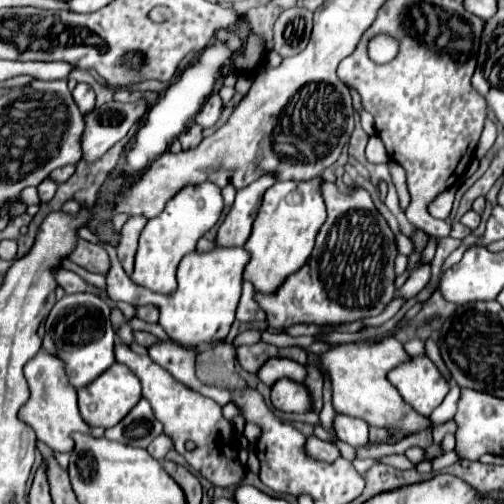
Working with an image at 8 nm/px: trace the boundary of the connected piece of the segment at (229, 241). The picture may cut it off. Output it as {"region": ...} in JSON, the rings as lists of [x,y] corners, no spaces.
{"region":[[[262,175],[252,185],[236,191],[234,205],[226,213],[222,225],[218,227],[218,233],[216,233],[218,247],[242,247],[246,243],[246,239],[250,237],[250,231],[252,231],[254,217],[260,209],[262,195],[274,183],[276,183],[276,179],[272,175]]]}

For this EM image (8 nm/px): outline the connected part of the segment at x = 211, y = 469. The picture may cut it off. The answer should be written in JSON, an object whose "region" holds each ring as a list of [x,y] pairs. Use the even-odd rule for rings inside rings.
{"region":[[[116,339],[116,361],[124,363],[142,383],[142,397],[150,401],[156,419],[164,425],[166,435],[174,439],[174,449],[188,461],[188,465],[198,471],[212,485],[228,487],[240,485],[246,475],[246,467],[238,459],[238,435],[232,423],[222,415],[222,405],[202,393],[190,389],[188,385],[174,379],[166,369],[156,365],[148,355],[136,355],[128,345]],[[186,441],[192,441],[196,449],[188,451]]]}

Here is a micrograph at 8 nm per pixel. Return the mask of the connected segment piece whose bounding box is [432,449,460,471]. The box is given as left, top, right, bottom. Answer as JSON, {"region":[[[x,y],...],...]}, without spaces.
{"region":[[[454,449],[454,451],[448,451],[448,453],[440,455],[440,457],[436,457],[436,459],[432,461],[432,467],[434,467],[434,471],[438,471],[438,469],[444,469],[444,467],[456,463],[456,461],[460,461],[460,457],[458,457],[458,453],[456,453],[456,449]]]}

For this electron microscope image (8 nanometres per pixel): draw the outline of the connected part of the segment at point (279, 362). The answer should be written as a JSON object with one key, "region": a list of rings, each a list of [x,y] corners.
{"region":[[[282,357],[268,359],[266,363],[262,363],[262,371],[258,371],[258,379],[266,385],[274,385],[282,377],[302,383],[306,375],[308,375],[306,365],[300,365],[300,363],[294,363],[292,359],[282,359]]]}

